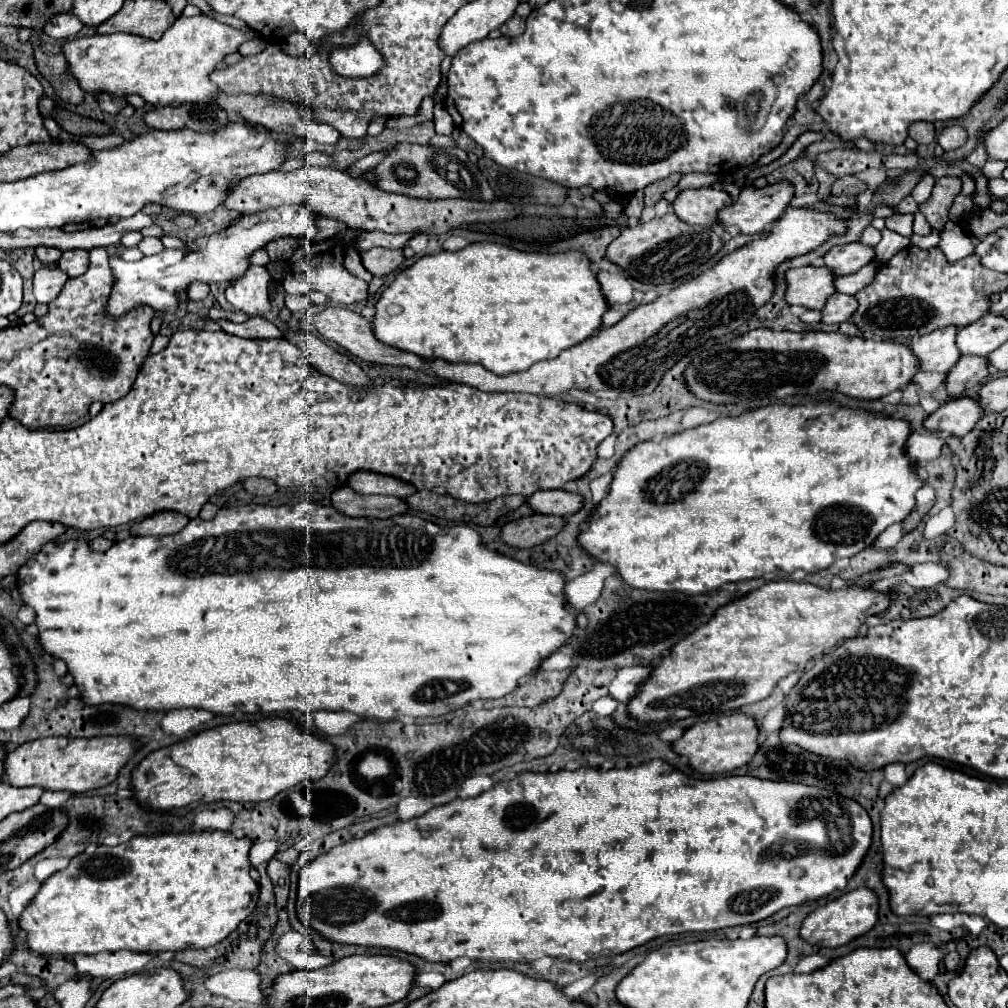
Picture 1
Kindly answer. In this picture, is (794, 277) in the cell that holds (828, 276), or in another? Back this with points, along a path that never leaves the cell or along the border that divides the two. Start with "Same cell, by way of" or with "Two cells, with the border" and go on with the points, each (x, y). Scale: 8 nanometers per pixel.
Same cell, by way of (808, 283)

